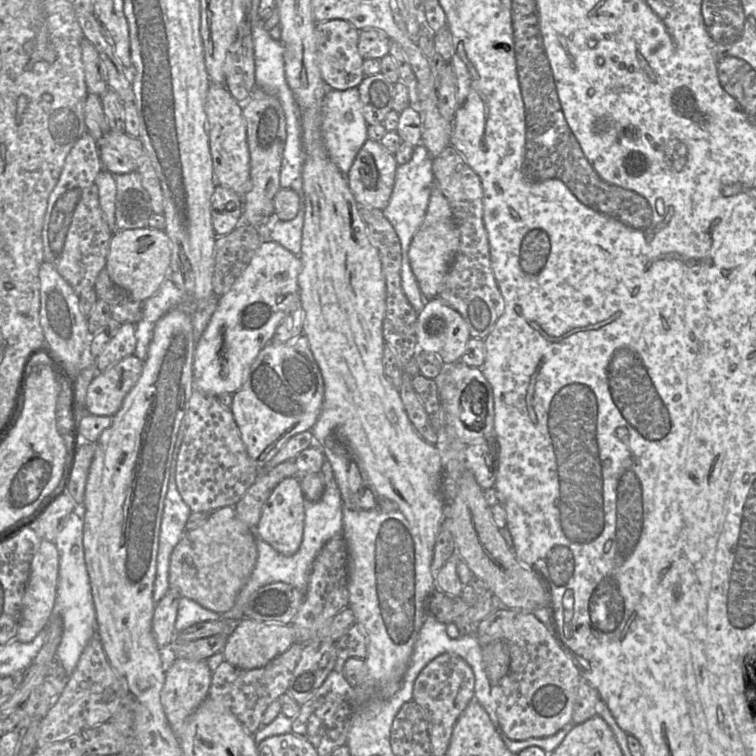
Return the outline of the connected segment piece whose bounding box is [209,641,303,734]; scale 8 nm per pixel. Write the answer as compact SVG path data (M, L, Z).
M295 641L287 651L267 665L255 669L240 669L223 661L212 673L209 697L215 702L222 702L243 727L249 733L254 734L260 727L263 727L262 718L267 707L287 692L302 649L303 644Z

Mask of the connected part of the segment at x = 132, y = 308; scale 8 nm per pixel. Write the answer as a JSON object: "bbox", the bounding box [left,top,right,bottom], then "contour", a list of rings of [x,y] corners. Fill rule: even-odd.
{"bbox":[94,268,144,324],"contour":[[[106,268],[98,274],[94,290],[97,298],[108,304],[112,319],[118,323],[137,324],[142,319],[144,302],[133,300],[126,291],[115,285]]]}

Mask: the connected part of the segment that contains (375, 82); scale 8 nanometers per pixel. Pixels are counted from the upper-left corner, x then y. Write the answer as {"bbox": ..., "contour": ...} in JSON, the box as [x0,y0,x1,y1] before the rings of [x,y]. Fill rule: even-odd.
{"bbox":[357,72,395,125],"contour":[[[381,72],[365,76],[357,87],[362,114],[368,125],[382,123],[393,108],[395,84],[392,84]]]}

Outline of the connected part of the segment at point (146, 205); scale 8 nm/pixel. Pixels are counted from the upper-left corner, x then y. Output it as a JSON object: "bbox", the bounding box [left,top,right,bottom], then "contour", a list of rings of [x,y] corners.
{"bbox":[112,172,153,230],"contour":[[[134,172],[112,174],[116,183],[115,221],[117,230],[148,227],[153,213],[150,197]]]}

